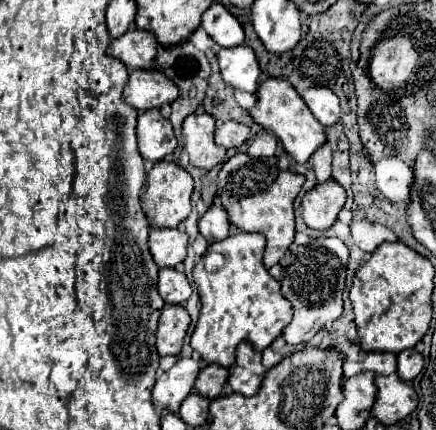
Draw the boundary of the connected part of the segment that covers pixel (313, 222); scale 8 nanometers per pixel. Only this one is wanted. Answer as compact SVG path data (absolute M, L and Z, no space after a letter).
M327 180L309 190L303 200L303 220L313 230L327 230L337 220L339 210L345 204L345 188L335 180Z

